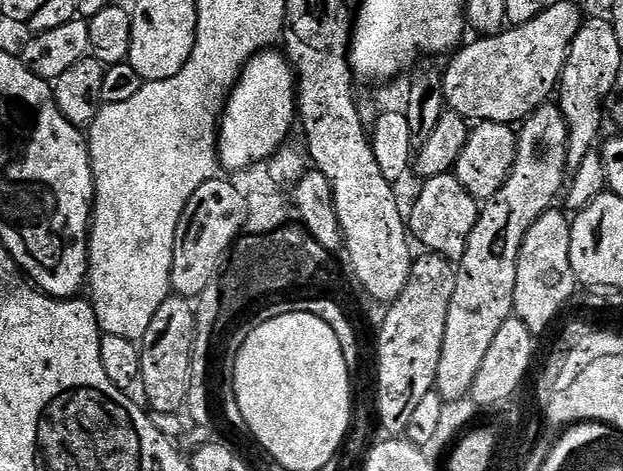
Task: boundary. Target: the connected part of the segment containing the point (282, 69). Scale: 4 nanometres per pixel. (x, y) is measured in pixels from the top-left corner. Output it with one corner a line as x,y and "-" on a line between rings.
266,50
264,52
256,52
252,58
245,63
245,69
241,72
241,76
237,79
237,83
233,85
224,105
221,113
221,119
219,121
219,135
217,138
217,150
219,153
219,164
222,169
229,168
230,173
238,172
241,169
249,168
253,164
257,164
261,161
266,161
269,157
276,154
280,150
282,144
290,139
293,124
295,128
295,121
298,119
297,115
297,94
295,91
295,73
286,57
277,50

